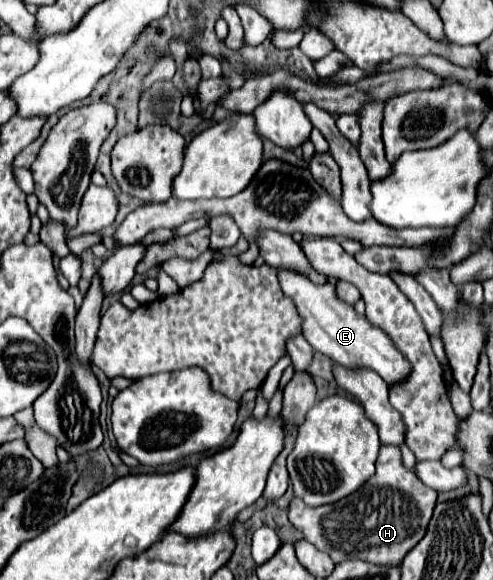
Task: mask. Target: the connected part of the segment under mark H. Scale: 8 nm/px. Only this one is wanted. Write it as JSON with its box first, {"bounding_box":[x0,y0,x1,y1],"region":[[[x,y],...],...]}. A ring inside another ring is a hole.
{"bounding_box":[288,444,436,564],"region":[[[384,444],[376,462],[376,474],[350,496],[318,508],[292,498],[288,520],[318,550],[324,550],[336,564],[344,560],[368,560],[376,564],[400,564],[402,558],[422,540],[432,518],[436,492],[420,484],[418,476],[402,462],[400,448]]]}

